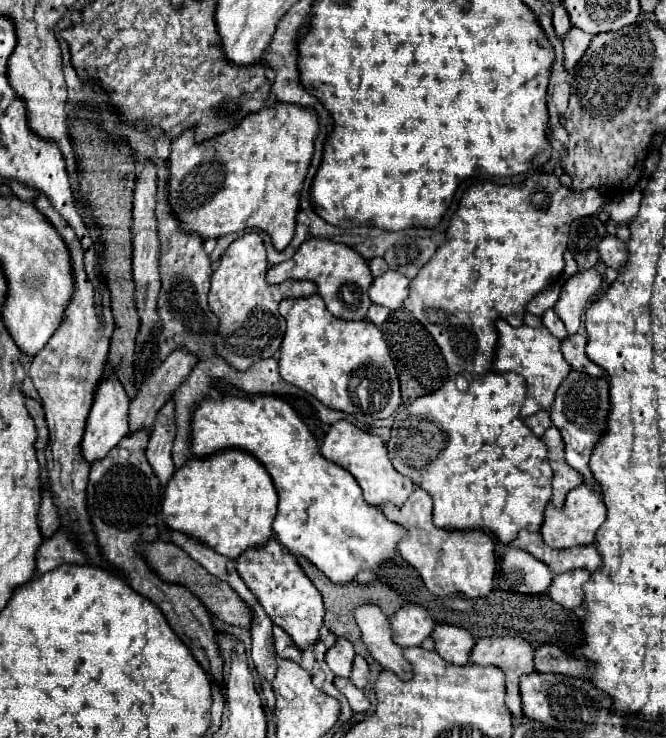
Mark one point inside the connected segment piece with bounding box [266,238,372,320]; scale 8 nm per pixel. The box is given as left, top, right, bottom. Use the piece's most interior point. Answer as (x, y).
(342, 276)

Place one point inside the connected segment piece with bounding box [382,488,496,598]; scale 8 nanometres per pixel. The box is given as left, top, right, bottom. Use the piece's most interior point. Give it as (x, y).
(450, 561)

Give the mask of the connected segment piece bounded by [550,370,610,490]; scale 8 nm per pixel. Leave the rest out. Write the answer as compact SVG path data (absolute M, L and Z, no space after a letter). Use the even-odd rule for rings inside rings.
M572 370L564 382L560 384L560 388L556 390L556 400L550 408L550 420L552 424L560 430L564 444L566 444L566 462L576 468L578 472L584 474L584 484L592 486L594 490L598 488L588 460L590 460L590 452L592 446L600 440L600 434L606 428L606 416L608 416L608 408L610 408L610 396L608 396L608 380L606 378L594 378L582 372Z

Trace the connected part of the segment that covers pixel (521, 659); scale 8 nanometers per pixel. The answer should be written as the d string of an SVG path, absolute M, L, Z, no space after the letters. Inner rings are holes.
M514 636L478 638L472 648L470 662L480 666L496 666L504 672L506 706L516 720L522 718L519 680L522 674L534 672L534 648L526 640Z

